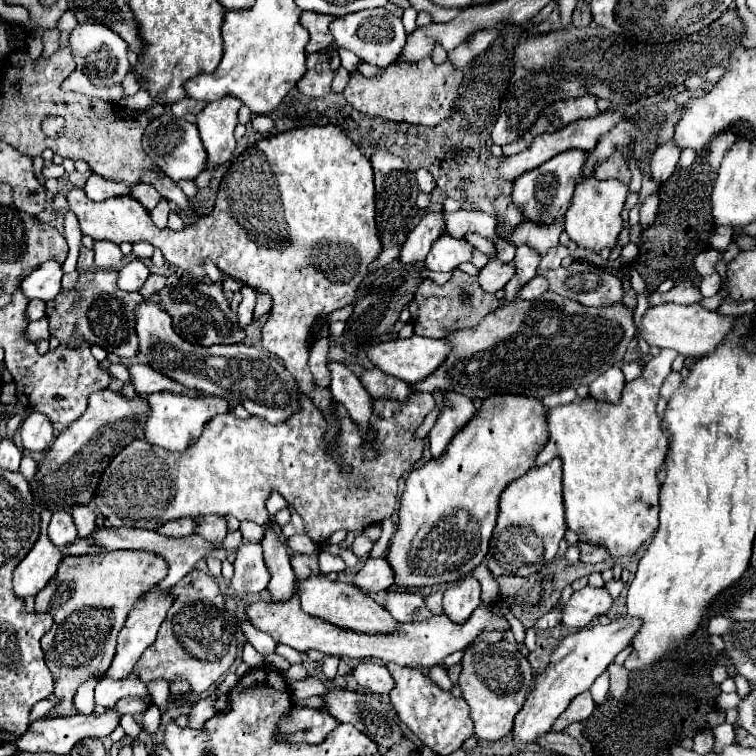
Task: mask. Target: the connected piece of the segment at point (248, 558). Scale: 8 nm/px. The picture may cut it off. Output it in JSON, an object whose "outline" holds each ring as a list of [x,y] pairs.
{"outline":[[[243,543],[237,549],[235,573],[231,577],[231,587],[237,593],[259,593],[267,587],[269,571],[263,561],[263,549],[259,543]]]}

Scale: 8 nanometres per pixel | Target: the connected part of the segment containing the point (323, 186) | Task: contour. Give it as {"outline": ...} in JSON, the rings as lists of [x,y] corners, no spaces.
{"outline":[[[309,125],[271,135],[245,149],[231,161],[219,193],[217,203],[209,215],[199,215],[181,231],[157,229],[149,211],[133,197],[111,197],[95,203],[85,191],[73,189],[67,197],[71,211],[79,219],[79,227],[93,239],[107,239],[113,243],[147,241],[161,249],[167,263],[173,263],[193,275],[205,275],[201,261],[213,261],[225,275],[259,291],[269,291],[273,297],[271,317],[263,325],[263,347],[277,355],[287,371],[295,377],[297,387],[309,395],[325,413],[329,421],[327,441],[337,441],[337,423],[333,415],[333,399],[327,389],[313,385],[313,375],[307,367],[309,339],[313,335],[313,321],[321,313],[331,313],[353,303],[355,289],[369,275],[367,265],[381,253],[381,243],[375,227],[375,187],[371,161],[357,149],[357,145],[343,133],[339,125]]]}

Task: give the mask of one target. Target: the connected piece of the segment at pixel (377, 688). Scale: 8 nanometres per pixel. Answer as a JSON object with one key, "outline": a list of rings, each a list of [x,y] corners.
{"outline":[[[359,663],[353,669],[357,683],[373,693],[389,693],[393,689],[393,677],[385,665],[379,663]]]}

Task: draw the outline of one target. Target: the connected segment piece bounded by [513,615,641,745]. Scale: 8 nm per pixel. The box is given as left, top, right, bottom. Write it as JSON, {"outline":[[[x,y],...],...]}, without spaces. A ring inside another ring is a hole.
{"outline":[[[621,617],[609,625],[593,625],[567,635],[551,655],[549,667],[537,677],[533,691],[527,695],[523,709],[515,717],[513,735],[519,743],[533,743],[537,737],[549,733],[555,719],[569,707],[569,703],[583,691],[587,691],[593,681],[607,669],[607,665],[621,653],[637,635],[641,621],[635,617]]]}

